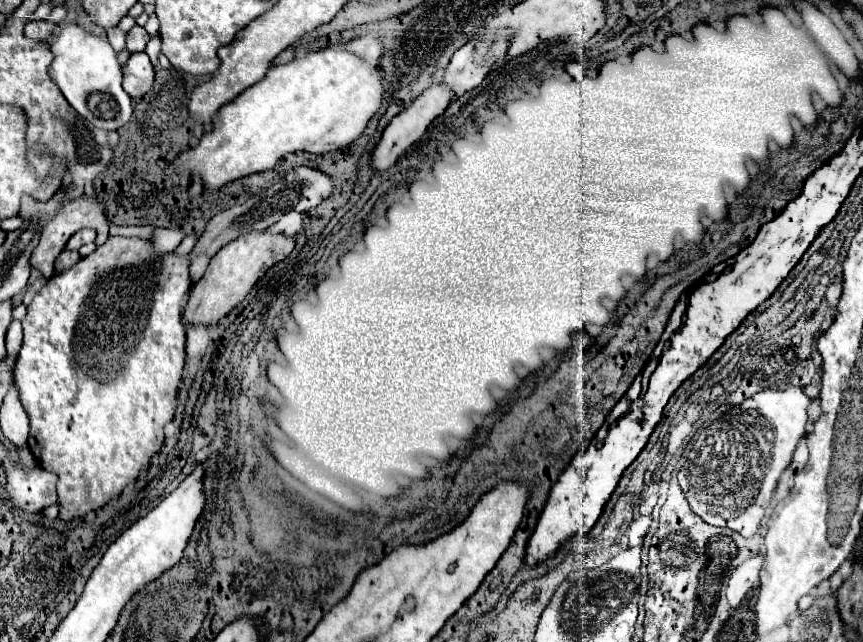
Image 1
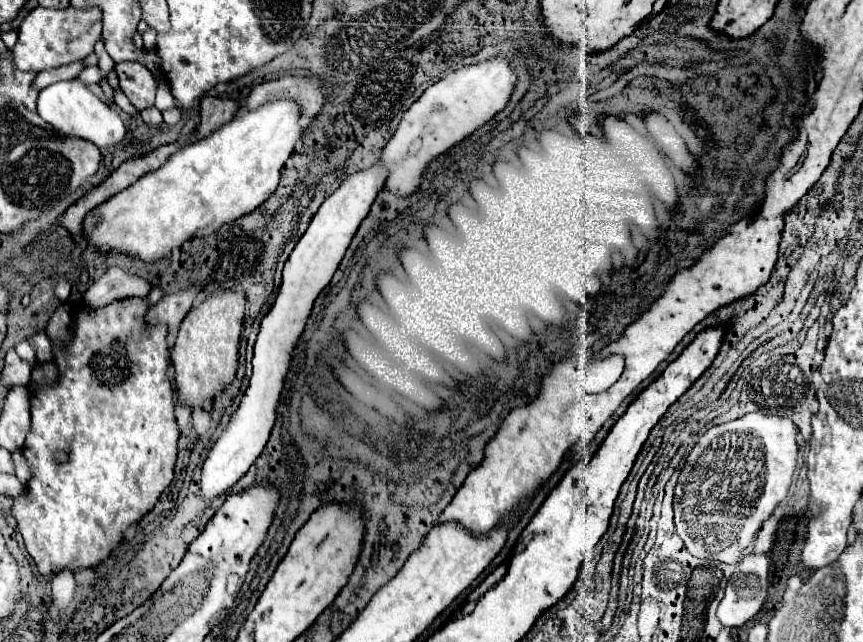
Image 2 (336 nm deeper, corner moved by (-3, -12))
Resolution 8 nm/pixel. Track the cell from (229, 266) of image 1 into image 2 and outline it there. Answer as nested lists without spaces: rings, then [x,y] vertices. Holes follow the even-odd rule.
[[[232,290],[206,298],[184,318],[176,344],[170,352],[170,360],[176,370],[174,382],[178,386],[178,400],[182,400],[190,410],[202,408],[204,400],[212,400],[234,382],[238,370],[238,348],[244,322],[242,318],[244,292]]]

